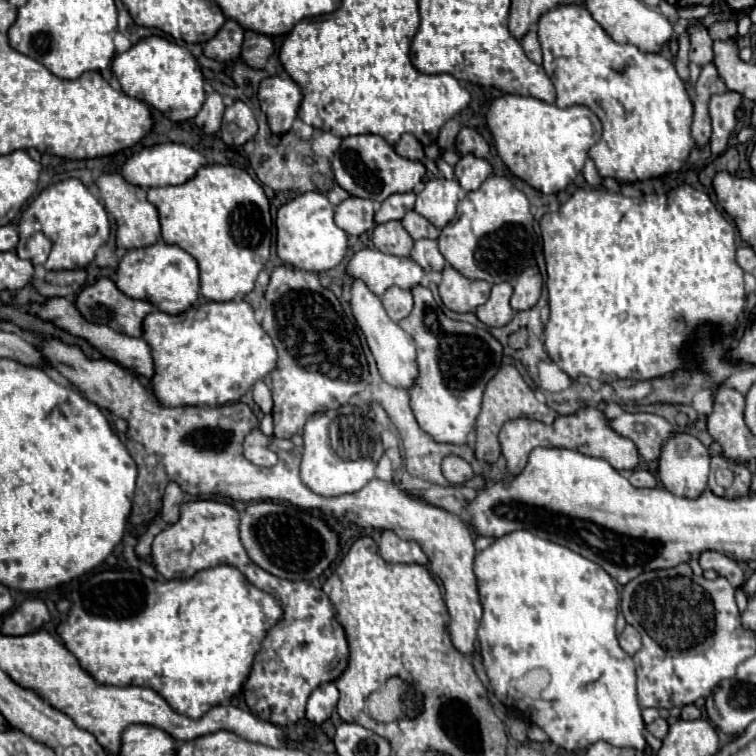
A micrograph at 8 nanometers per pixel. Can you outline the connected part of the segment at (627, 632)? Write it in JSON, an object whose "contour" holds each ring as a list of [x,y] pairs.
{"contour":[[[625,626],[625,630],[621,632],[621,636],[619,636],[619,646],[629,654],[629,656],[633,656],[639,648],[641,648],[641,636],[639,636],[639,632],[633,628],[633,626]]]}

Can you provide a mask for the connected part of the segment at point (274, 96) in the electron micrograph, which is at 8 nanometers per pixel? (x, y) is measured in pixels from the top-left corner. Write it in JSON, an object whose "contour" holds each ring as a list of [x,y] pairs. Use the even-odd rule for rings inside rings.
{"contour":[[[269,76],[259,84],[259,104],[275,134],[291,130],[301,100],[301,88],[291,78],[283,80],[279,76]]]}

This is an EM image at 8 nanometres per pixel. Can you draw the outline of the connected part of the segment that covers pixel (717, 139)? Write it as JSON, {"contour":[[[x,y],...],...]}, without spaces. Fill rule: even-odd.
{"contour":[[[725,92],[721,96],[713,96],[709,102],[709,112],[713,120],[713,136],[711,136],[711,152],[721,154],[727,148],[729,134],[735,128],[735,108],[741,102],[741,94]]]}

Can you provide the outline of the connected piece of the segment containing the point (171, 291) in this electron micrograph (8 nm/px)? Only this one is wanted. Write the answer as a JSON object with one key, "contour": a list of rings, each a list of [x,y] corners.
{"contour":[[[157,242],[149,248],[127,250],[117,268],[117,288],[129,298],[149,300],[165,314],[181,314],[189,310],[199,298],[199,268],[191,254],[179,246]]]}

